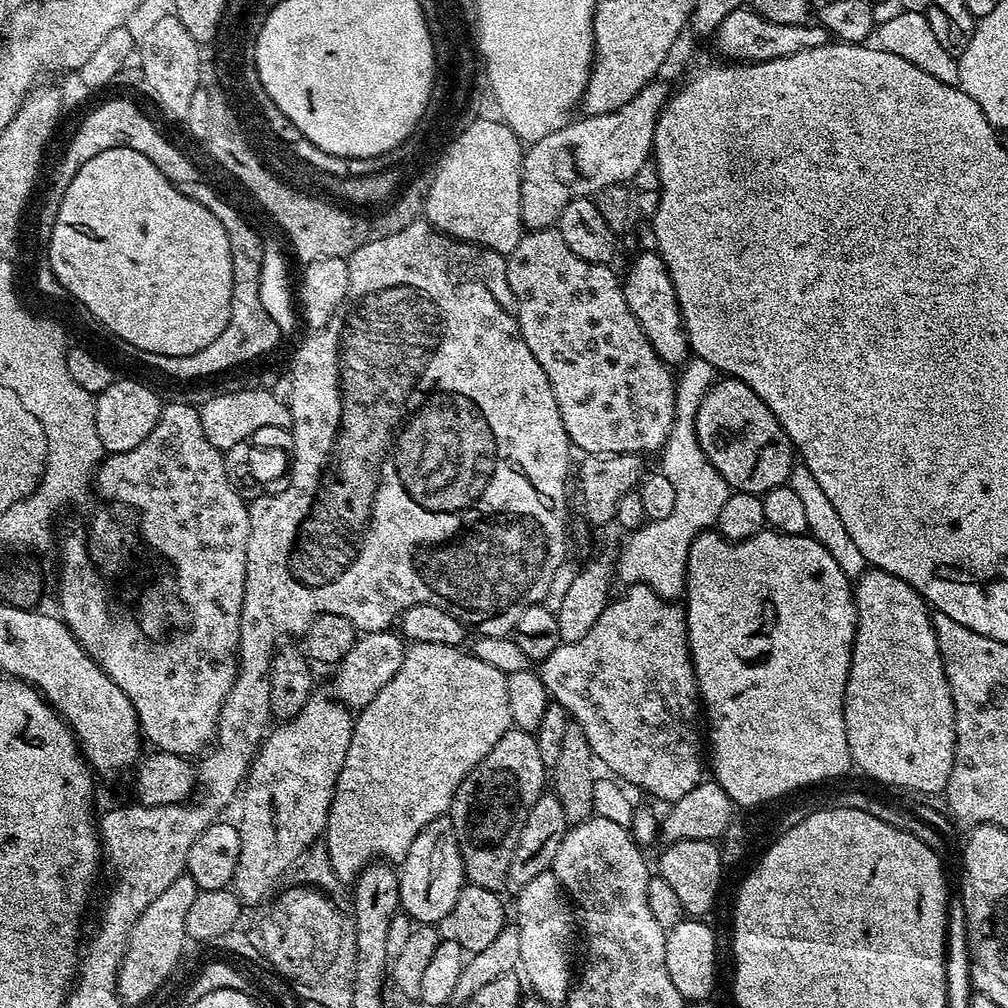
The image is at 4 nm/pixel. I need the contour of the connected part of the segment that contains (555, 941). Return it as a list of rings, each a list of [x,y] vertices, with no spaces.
[[[551,870],[526,882],[526,886],[520,889],[515,900],[514,927],[522,938],[520,963],[523,975],[526,980],[528,975],[533,990],[546,1003],[563,1005],[568,999],[570,981],[574,976],[574,972],[568,969],[568,923],[572,920],[573,905]]]

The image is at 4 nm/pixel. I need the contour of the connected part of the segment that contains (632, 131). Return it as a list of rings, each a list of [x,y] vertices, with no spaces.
[[[660,83],[646,85],[626,106],[610,114],[581,115],[580,120],[573,119],[554,134],[527,145],[521,174],[521,218],[525,229],[551,228],[570,202],[583,196],[595,197],[611,184],[627,185],[643,170],[654,152],[656,122],[670,99],[667,86]]]

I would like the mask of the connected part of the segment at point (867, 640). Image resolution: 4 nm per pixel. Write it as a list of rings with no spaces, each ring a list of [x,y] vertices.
[[[869,567],[865,572],[855,577],[854,595],[856,598],[856,637],[852,643],[852,661],[846,682],[844,695],[844,721],[846,722],[846,742],[850,746],[853,765],[861,768],[872,780],[880,784],[889,784],[892,788],[909,788],[912,792],[940,792],[943,793],[948,786],[950,770],[954,766],[954,750],[956,749],[956,715],[954,702],[950,694],[950,686],[946,678],[944,663],[938,650],[938,638],[934,634],[932,625],[932,612],[924,597],[914,590],[902,578],[890,574],[881,568]]]

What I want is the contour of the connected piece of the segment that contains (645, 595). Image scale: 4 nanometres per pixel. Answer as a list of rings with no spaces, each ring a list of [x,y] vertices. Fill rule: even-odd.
[[[629,584],[623,589],[624,596],[609,599],[601,616],[594,626],[590,627],[590,632],[578,642],[563,641],[545,660],[539,661],[538,675],[540,681],[546,686],[549,697],[555,703],[562,705],[568,711],[569,717],[582,726],[582,734],[586,734],[586,742],[590,742],[590,750],[597,761],[600,760],[609,768],[613,777],[619,778],[625,785],[633,784],[636,788],[641,788],[644,792],[649,792],[652,796],[657,796],[660,800],[671,802],[684,795],[690,794],[694,786],[702,782],[700,776],[706,772],[706,756],[700,753],[700,740],[702,744],[702,701],[700,698],[700,688],[696,685],[696,671],[692,665],[692,652],[688,648],[688,617],[683,607],[679,608],[679,603],[665,600],[659,596],[650,586],[645,584]]]

